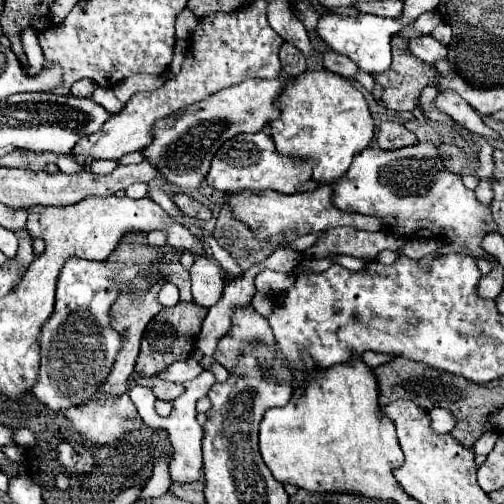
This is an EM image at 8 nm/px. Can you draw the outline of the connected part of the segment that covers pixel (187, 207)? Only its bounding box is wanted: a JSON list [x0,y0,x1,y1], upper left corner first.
[174,194,212,220]

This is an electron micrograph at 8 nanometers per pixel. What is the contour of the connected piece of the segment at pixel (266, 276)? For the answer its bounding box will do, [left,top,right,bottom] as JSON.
[256,270,296,296]

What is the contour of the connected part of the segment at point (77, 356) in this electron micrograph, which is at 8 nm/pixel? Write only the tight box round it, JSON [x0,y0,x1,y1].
[32,258,138,412]

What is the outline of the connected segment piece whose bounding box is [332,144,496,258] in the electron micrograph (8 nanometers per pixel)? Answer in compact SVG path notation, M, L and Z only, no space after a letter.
M416 144L400 150L380 150L380 148L366 148L360 152L348 172L332 182L332 204L338 210L344 212L358 212L376 216L384 222L384 230L398 234L402 238L442 238L450 244L446 246L448 252L464 252L464 254L476 254L484 256L486 252L480 248L482 238L488 232L496 232L496 224L492 220L490 208L482 206L472 190L466 190L462 184L462 178L458 174L446 172L442 166L442 160L438 158L438 148L432 144Z

